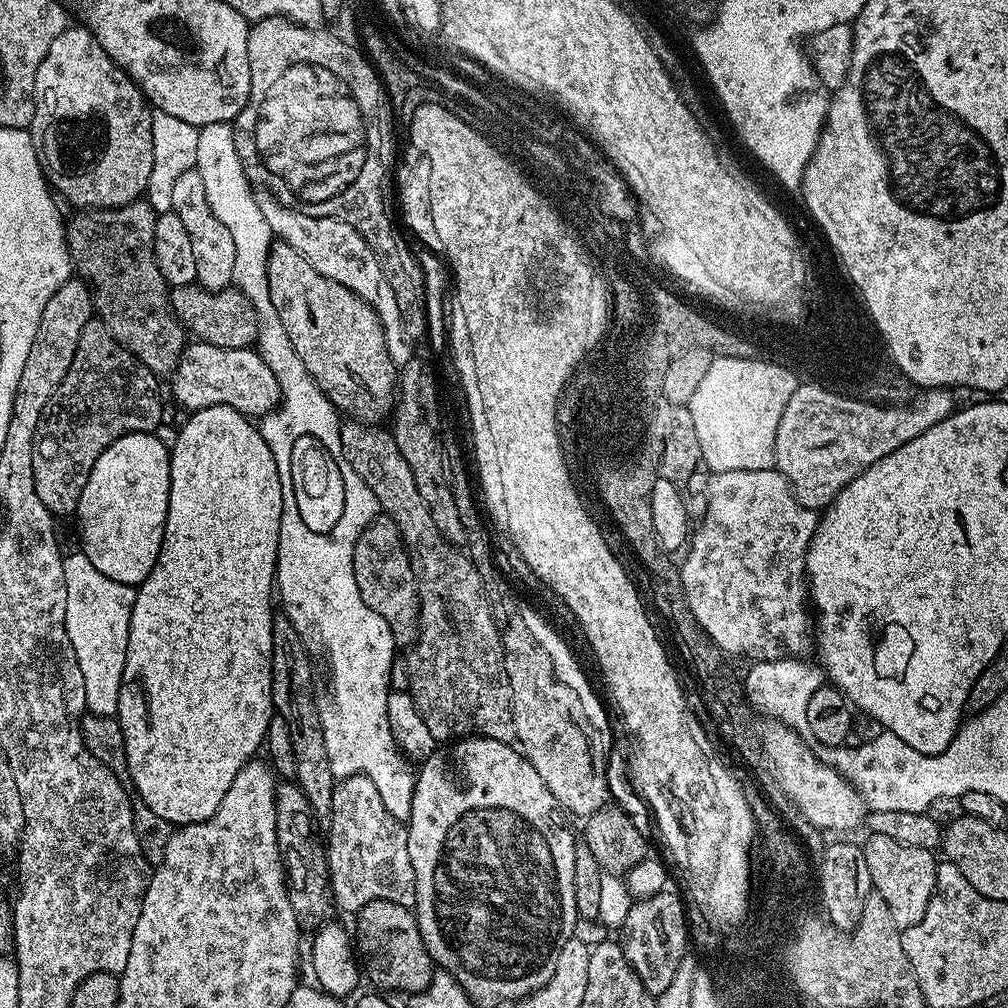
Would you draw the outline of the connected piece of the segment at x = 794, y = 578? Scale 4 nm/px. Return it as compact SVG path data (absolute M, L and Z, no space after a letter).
M775 467L767 468L766 470L730 470L729 472L717 472L711 477L713 480L708 484L708 505L704 508L704 517L700 520L700 529L693 531L690 536L690 547L687 549L688 557L685 558L684 564L679 565L680 577L682 578L682 586L684 587L684 593L686 594L686 602L690 606L690 610L694 610L694 618L698 618L698 622L704 627L704 632L709 638L721 650L721 653L727 654L728 652L732 656L745 656L748 662L755 662L760 660L774 660L780 657L799 657L802 652L810 648L810 620L808 624L808 612L810 616L810 608L806 603L806 569L804 566L804 559L808 557L808 547L812 541L812 535L816 533L816 526L818 523L818 516L815 511L806 506L802 506L798 501L796 501L796 495L792 492L792 487L788 485L788 479L782 475Z

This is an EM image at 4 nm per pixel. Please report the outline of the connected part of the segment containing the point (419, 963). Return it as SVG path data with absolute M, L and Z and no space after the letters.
M375 900L366 902L354 913L356 920L356 934L354 930L354 944L358 949L359 959L362 961L363 971L380 988L389 988L392 992L406 992L415 994L424 992L432 981L434 961L432 955L426 950L424 939L420 933L420 927L416 921L416 913L413 909L402 906L398 902L389 900Z

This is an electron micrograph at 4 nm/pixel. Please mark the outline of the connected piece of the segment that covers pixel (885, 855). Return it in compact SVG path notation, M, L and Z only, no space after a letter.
M871 834L862 847L866 854L866 866L870 870L872 887L890 906L890 918L901 928L909 928L922 922L922 914L926 914L926 906L930 906L930 898L936 889L937 857L926 848L918 846L902 846L902 842L894 842L894 838L886 838L882 834Z

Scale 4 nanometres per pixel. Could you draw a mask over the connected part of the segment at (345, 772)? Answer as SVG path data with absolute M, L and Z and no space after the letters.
M231 123L208 124L201 128L195 167L198 174L202 174L210 210L214 210L221 222L226 222L226 230L230 230L234 238L232 284L246 294L246 298L250 298L258 314L260 333L256 336L255 347L266 366L270 366L274 378L278 378L280 387L278 407L258 424L266 446L270 446L270 454L274 454L278 478L282 482L284 505L274 584L279 599L281 596L285 600L283 611L297 625L313 624L316 627L332 662L332 700L336 703L336 709L329 716L327 713L323 721L330 770L338 778L369 776L374 786L378 786L378 794L382 794L386 810L390 810L394 818L407 822L412 819L416 778L413 765L396 747L386 710L390 691L388 683L392 680L392 659L396 656L398 645L394 634L390 634L390 626L386 626L386 618L374 614L374 610L362 602L362 594L358 594L358 582L354 578L354 546L361 541L358 528L363 527L354 520L354 530L342 524L340 528L334 528L332 536L318 536L310 532L298 518L290 490L288 454L292 440L302 438L302 434L318 434L318 438L332 436L338 442L338 450L344 450L340 437L342 416L328 401L327 394L313 382L306 366L302 366L302 358L298 358L298 350L294 350L294 342L290 342L290 334L286 334L286 326L282 326L282 318L278 318L278 310L274 310L268 285L268 256L272 252L274 237L265 215L258 210L258 196L251 192L253 189L238 158L232 130Z

